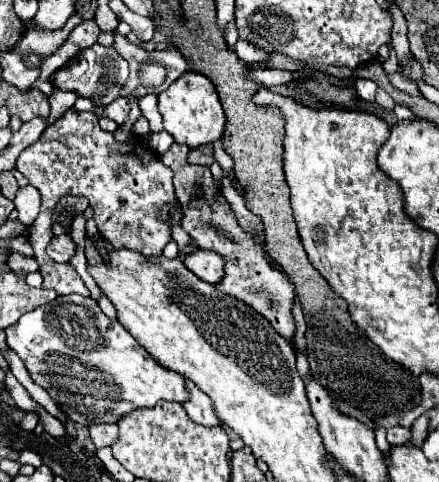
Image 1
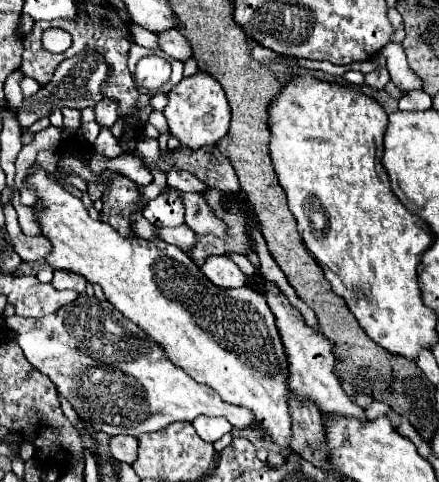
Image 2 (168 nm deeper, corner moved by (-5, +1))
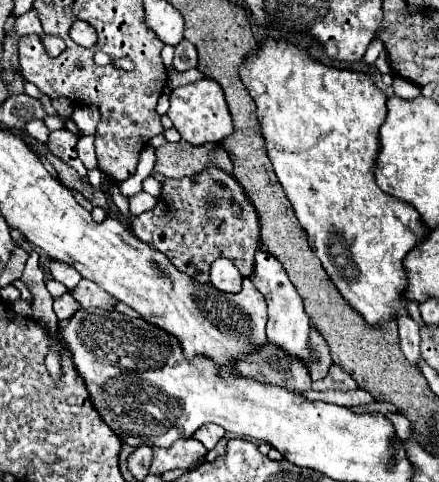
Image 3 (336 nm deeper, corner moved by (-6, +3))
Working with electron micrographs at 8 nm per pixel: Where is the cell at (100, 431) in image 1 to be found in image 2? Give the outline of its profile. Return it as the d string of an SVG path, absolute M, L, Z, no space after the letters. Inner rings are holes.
M115 435L109 441L109 451L117 461L131 465L137 457L137 439L127 435Z

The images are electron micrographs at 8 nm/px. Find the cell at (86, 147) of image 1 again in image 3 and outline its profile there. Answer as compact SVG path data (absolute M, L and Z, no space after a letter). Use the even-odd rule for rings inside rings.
M50 261L50 275L56 281L64 283L68 287L68 291L72 291L76 287L76 283L82 279L74 267L68 267L68 263L56 263L56 261Z

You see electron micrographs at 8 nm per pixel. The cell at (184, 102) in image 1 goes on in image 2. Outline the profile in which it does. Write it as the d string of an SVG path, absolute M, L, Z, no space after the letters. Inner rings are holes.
M199 71L191 77L185 77L167 93L167 107L163 111L169 131L179 139L181 145L189 149L199 149L205 145L215 145L229 131L229 103L225 91L211 75Z

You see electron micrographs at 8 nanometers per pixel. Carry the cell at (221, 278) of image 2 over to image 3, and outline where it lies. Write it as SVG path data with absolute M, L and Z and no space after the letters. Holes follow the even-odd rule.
M220 257L212 263L210 269L210 283L218 289L218 291L226 291L226 293L238 293L242 287L242 275L238 273L238 269L232 265L232 261Z

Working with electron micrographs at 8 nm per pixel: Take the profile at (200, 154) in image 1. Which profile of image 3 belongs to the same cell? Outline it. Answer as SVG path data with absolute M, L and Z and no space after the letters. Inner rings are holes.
M178 141L156 149L154 171L164 177L182 179L186 175L200 173L204 167L216 167L224 173L232 171L232 161L220 143L190 145L186 141Z

